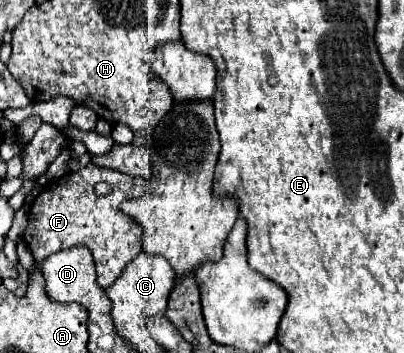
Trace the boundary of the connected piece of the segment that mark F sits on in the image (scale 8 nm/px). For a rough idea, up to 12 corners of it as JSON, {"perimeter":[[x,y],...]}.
{"perimeter":[[88,164],[48,184],[24,242],[40,264],[86,246],[106,290],[142,250],[120,204],[142,178]]}

